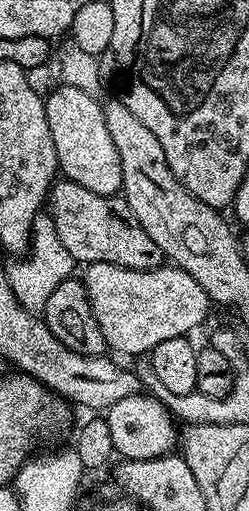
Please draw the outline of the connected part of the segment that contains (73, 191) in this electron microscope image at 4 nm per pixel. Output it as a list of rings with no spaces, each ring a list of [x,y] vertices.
[[[60,179],[53,184],[50,190],[50,216],[54,227],[58,231],[58,239],[62,239],[62,247],[70,251],[73,262],[80,263],[114,263],[118,267],[146,271],[158,269],[165,264],[166,258],[163,251],[142,231],[138,219],[132,217],[130,207],[124,201],[123,196],[107,197],[106,195],[94,195],[94,191],[86,191],[78,183],[67,179]]]

